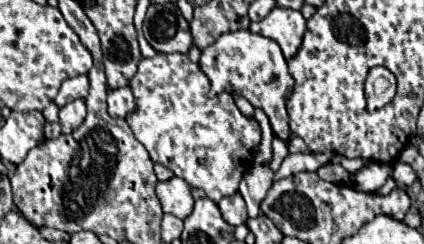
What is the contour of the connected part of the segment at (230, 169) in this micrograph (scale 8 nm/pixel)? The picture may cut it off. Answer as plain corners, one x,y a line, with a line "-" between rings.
157,53
151,59
141,59
137,73
131,79
131,91
135,95
135,111
125,117
135,139
145,145
153,163
161,163
177,177
183,177
191,187
203,189
211,201
219,201
225,195
233,195
239,187
239,179
247,171
245,161
253,161
255,149
261,143
261,127
257,119
243,115
233,97
223,91
209,97
209,79
201,71
199,63
193,63
183,53

